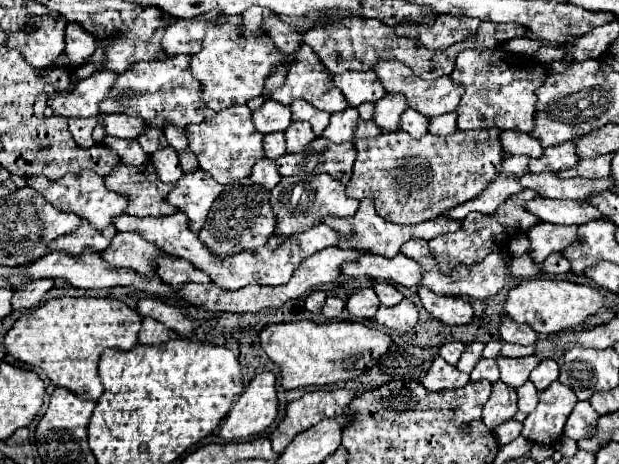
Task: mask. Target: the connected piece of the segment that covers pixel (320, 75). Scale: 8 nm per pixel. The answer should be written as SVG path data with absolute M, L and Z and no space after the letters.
M303 46L297 52L297 62L293 64L293 68L289 68L285 84L275 90L271 98L285 106L289 106L297 98L303 98L315 108L329 114L349 108L349 102L345 100L341 90L333 86L329 70L323 66L319 56L309 50L309 46Z

